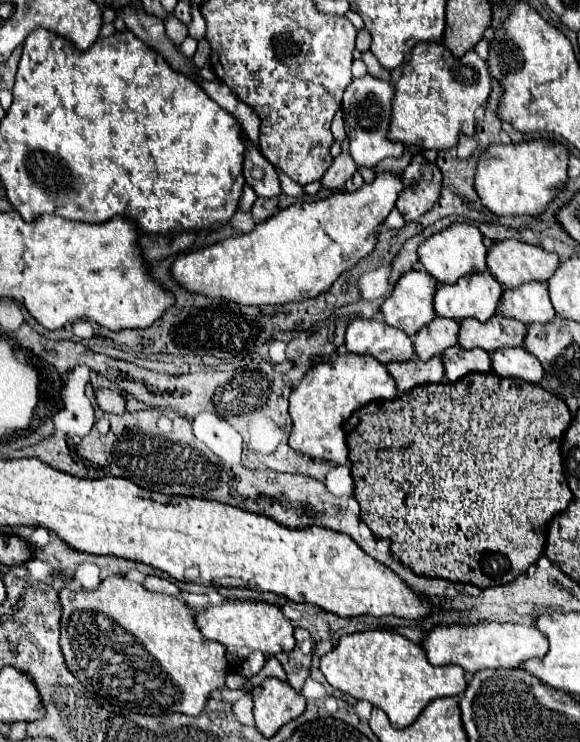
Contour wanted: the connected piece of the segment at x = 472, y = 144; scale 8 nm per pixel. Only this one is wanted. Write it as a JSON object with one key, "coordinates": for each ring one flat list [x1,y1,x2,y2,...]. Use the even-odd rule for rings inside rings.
{"coordinates":[[461,138,461,144,457,144,457,158,465,160,469,158,477,148,477,142,473,138]]}

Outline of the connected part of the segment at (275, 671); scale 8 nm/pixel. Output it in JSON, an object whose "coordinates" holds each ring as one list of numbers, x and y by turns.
{"coordinates":[[267,658,267,662,265,662,263,670,261,670,257,676,249,678,249,682,251,682,253,686,259,686,265,678,279,678,281,682,287,682,287,674,285,674,283,666,281,666,275,658]]}

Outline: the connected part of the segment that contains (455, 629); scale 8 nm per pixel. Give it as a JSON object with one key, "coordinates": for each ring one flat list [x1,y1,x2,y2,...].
{"coordinates":[[481,620,467,626,437,624,423,636,421,646,431,666,457,664,469,674,485,668,517,668,525,658,541,658,547,654,547,642,537,634,537,630,533,630,533,626,501,624,493,620]]}

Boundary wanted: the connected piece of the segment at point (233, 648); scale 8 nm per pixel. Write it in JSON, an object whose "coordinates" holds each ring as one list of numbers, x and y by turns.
{"coordinates":[[229,598,221,606,211,606,201,610,197,614,195,624,207,640,215,640,227,646,228,663,237,662,237,665,230,665,233,670,237,669,241,662,245,662,253,652,263,652,265,656,273,656,277,652,291,650,295,646,291,620,283,616,279,606,261,600]]}

